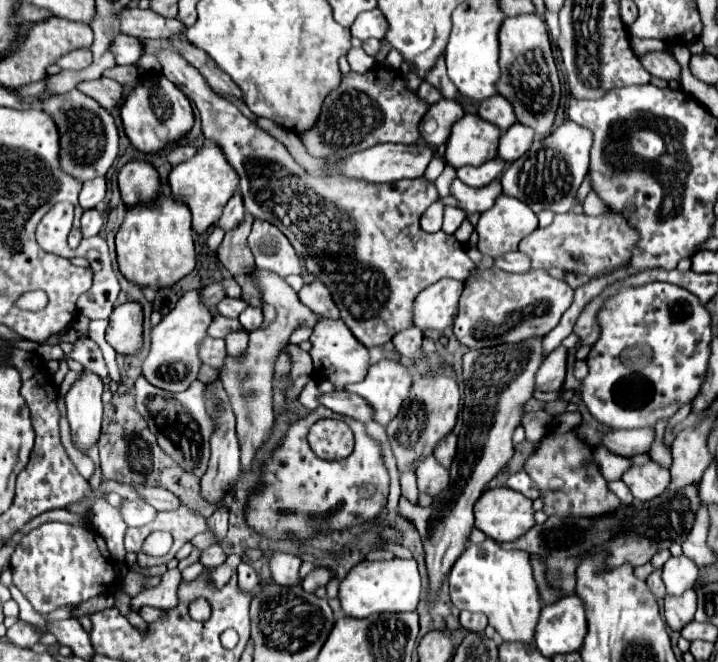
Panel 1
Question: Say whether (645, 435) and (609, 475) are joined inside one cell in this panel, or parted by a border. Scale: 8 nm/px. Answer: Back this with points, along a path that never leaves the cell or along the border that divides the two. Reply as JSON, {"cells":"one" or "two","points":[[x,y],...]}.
{"cells":"two","points":[[601,444],[606,449],[608,449],[609,452],[615,453],[616,455],[621,455],[622,457],[631,458]]}

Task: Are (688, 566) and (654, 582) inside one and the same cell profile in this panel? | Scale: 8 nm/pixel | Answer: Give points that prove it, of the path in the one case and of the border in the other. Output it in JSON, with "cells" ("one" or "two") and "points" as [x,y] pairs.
{"cells":"two","points":[[661,569],[661,576],[667,594]]}

